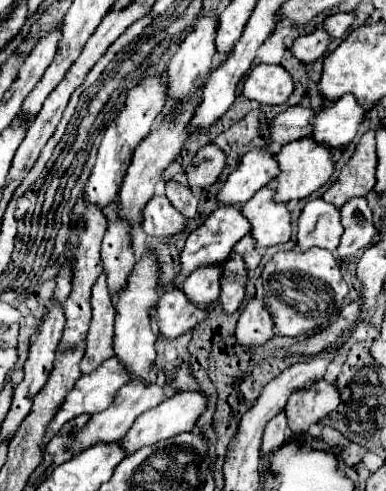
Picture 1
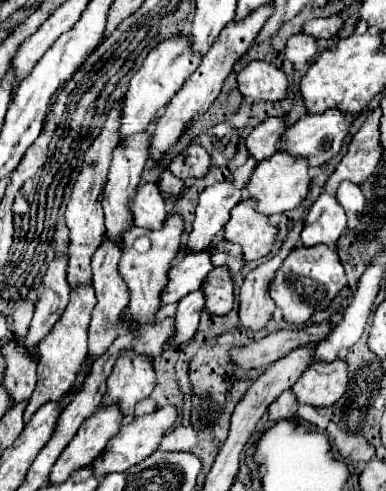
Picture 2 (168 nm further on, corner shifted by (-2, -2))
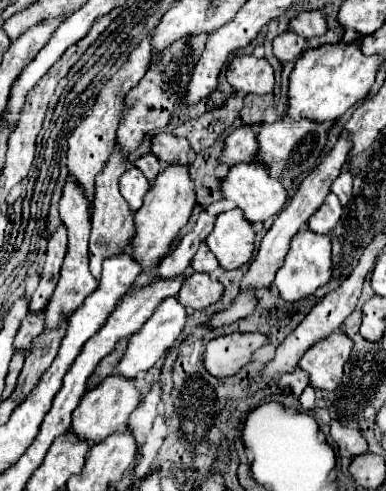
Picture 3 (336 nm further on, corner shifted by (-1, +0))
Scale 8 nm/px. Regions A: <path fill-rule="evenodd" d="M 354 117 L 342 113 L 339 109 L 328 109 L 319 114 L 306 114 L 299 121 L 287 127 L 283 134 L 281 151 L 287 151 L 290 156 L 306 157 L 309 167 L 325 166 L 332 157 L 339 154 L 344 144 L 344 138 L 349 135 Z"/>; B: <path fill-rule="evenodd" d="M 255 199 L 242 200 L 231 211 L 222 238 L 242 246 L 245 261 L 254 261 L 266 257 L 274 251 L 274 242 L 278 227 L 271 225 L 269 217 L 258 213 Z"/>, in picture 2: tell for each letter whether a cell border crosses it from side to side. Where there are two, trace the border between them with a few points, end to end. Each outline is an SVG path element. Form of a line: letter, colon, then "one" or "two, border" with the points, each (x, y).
A: one
B: one

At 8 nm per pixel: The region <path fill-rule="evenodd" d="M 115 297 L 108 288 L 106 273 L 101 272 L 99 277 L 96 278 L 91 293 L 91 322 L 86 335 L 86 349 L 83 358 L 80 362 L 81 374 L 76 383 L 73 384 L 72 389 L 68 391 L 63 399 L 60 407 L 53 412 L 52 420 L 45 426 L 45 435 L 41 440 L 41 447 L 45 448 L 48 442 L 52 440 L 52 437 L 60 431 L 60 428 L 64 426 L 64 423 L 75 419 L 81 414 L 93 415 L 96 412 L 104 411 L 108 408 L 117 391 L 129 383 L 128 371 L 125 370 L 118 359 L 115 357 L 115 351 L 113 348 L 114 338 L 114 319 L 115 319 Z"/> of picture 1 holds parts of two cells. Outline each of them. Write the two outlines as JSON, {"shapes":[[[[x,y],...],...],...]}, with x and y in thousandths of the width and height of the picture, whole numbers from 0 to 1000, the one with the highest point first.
{"shapes":[[[[275,556],[249,566],[236,597],[236,656],[223,682],[223,711],[207,737],[210,762],[233,762],[264,737],[298,725],[293,709],[298,605],[280,587]]],[[[298,725],[264,737],[246,756],[238,756],[238,760],[207,762],[205,772],[199,772],[187,792],[181,792],[166,809],[155,829],[137,839],[135,855],[127,855],[127,862],[117,868],[117,886],[106,896],[106,910],[117,912],[124,900],[135,896],[135,890],[140,890],[140,886],[155,878],[155,872],[166,868],[166,862],[181,857],[181,853],[194,853],[210,843],[238,847],[249,839],[269,837],[272,831],[280,831],[280,827],[290,823],[303,796],[308,796],[319,784],[334,780],[337,774],[339,770],[334,770],[332,756],[308,741]]]]}

